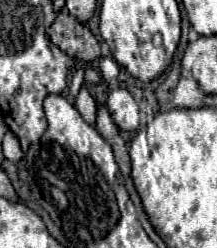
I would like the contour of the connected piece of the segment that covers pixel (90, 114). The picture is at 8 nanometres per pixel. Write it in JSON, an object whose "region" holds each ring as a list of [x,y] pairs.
{"region":[[[81,88],[77,98],[75,98],[75,108],[79,110],[79,114],[83,116],[83,120],[91,126],[95,126],[95,118],[97,118],[97,104],[93,100],[93,96],[87,92],[87,88]]]}

